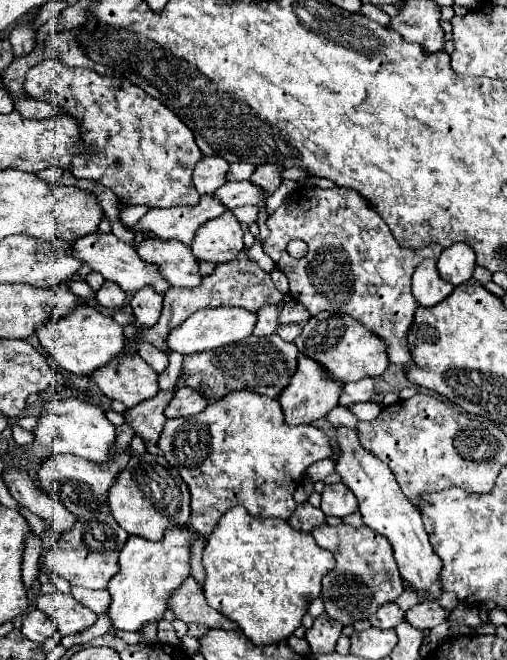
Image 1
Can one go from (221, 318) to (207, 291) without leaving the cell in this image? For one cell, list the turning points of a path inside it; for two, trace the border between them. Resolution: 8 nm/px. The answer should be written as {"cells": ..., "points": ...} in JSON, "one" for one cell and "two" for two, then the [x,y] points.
{"cells":"two","points":[[167,352],[165,345],[166,334],[169,334],[169,331],[174,329],[174,326],[180,325],[195,311],[226,307],[256,312]]}

